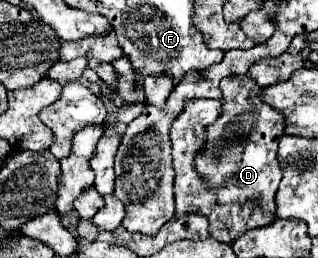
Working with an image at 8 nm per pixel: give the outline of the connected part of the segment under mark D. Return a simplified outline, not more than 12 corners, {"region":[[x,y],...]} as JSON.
{"region":[[246,75],[194,157],[218,205],[276,215],[284,117]]}

